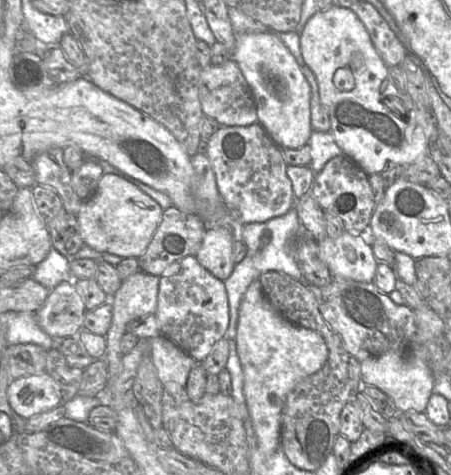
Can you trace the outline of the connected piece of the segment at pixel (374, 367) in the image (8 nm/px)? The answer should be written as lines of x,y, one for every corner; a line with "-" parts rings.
390,350
360,362
363,385
378,388
389,396
398,412
409,410
425,412
429,398
434,393
435,378
421,359
411,359
401,350

